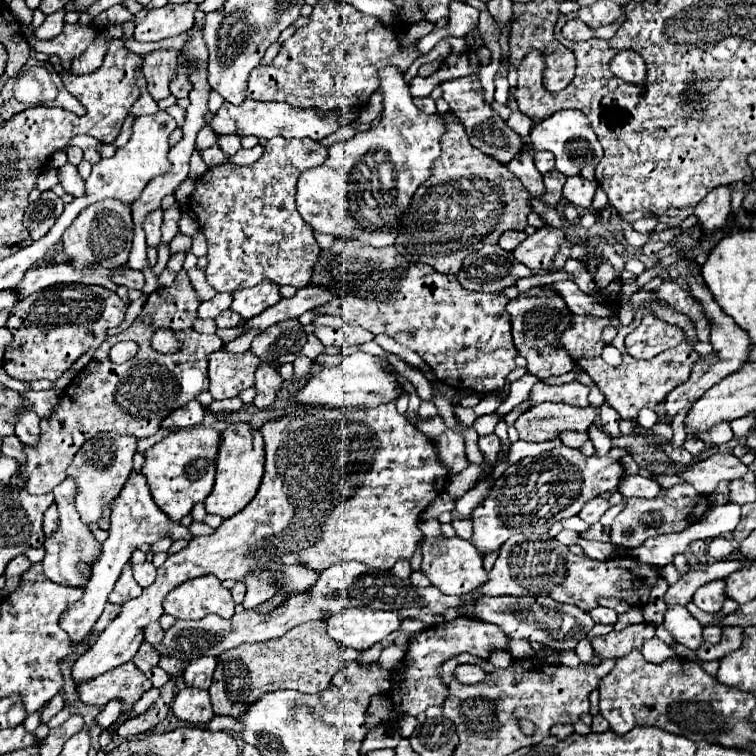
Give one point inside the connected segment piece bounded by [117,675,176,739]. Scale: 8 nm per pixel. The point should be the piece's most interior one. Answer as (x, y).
(158, 711)

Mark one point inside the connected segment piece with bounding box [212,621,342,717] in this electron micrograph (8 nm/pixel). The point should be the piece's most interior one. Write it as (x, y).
(305, 659)

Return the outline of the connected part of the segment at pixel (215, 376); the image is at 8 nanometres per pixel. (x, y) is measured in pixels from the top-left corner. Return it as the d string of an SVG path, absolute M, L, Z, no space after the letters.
M222 349L210 357L210 393L216 401L236 397L242 389L254 385L254 373L258 367L258 357L250 351L242 355L224 353Z

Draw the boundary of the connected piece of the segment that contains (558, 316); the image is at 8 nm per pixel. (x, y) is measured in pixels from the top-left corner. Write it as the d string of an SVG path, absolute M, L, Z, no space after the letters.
M544 287L528 289L508 303L508 313L512 315L514 345L518 353L526 357L528 373L536 375L538 379L546 379L564 375L576 367L576 363L572 363L572 357L564 351L564 347L560 347L560 335L564 333L564 327L572 323L572 313L560 295L546 291Z

